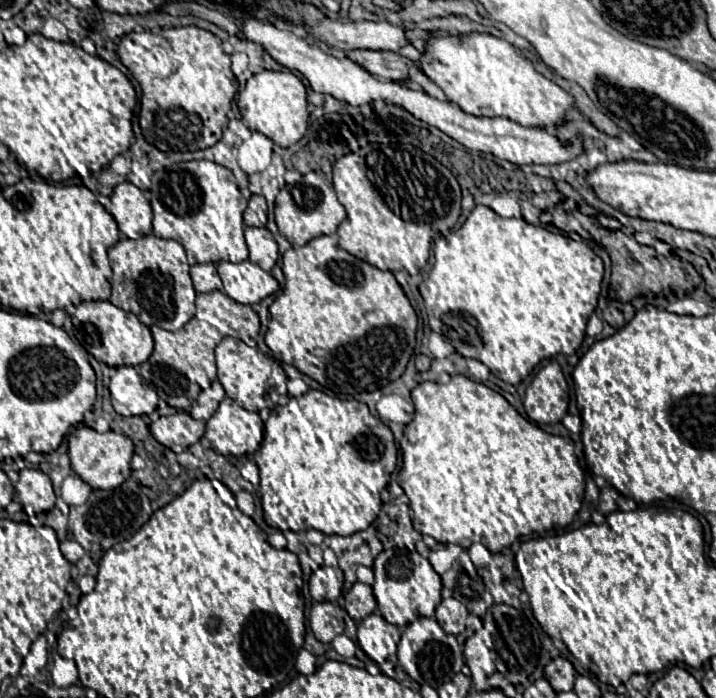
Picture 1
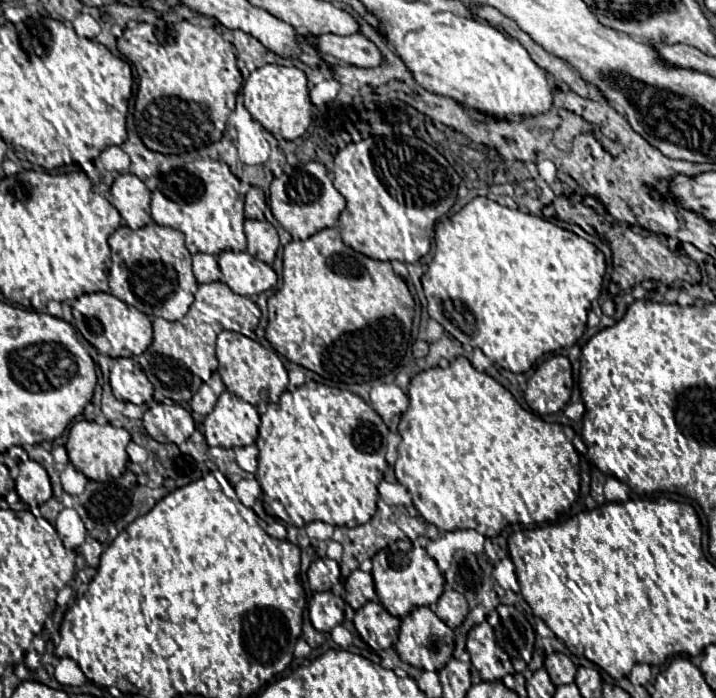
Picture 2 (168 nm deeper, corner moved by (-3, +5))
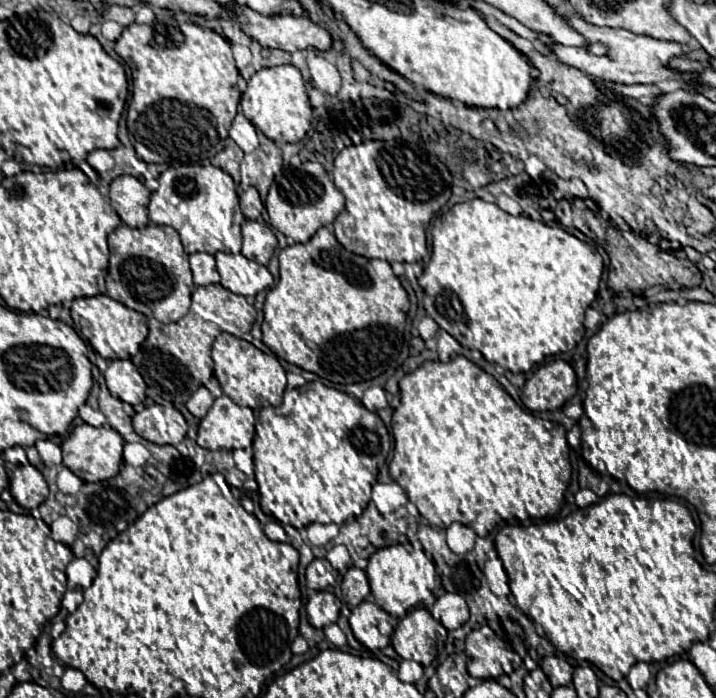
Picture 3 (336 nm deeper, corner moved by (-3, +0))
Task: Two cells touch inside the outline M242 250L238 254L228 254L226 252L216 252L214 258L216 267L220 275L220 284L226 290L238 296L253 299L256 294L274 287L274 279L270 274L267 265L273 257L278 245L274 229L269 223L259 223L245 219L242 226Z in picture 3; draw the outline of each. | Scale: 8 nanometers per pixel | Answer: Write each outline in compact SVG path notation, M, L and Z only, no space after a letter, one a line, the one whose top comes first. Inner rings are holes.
M245 219L241 230L243 240L241 254L267 267L278 245L274 229L267 222L259 223Z
M216 252L214 258L221 286L233 294L253 299L259 292L275 285L267 267L241 253Z

